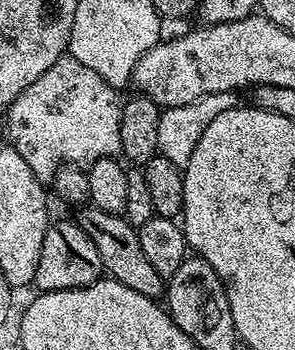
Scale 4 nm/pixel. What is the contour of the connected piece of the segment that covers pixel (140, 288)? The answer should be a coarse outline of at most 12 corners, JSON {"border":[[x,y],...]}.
{"border":[[94,207],[77,224],[104,274],[137,295],[162,298],[164,278],[141,251],[136,226]]}

